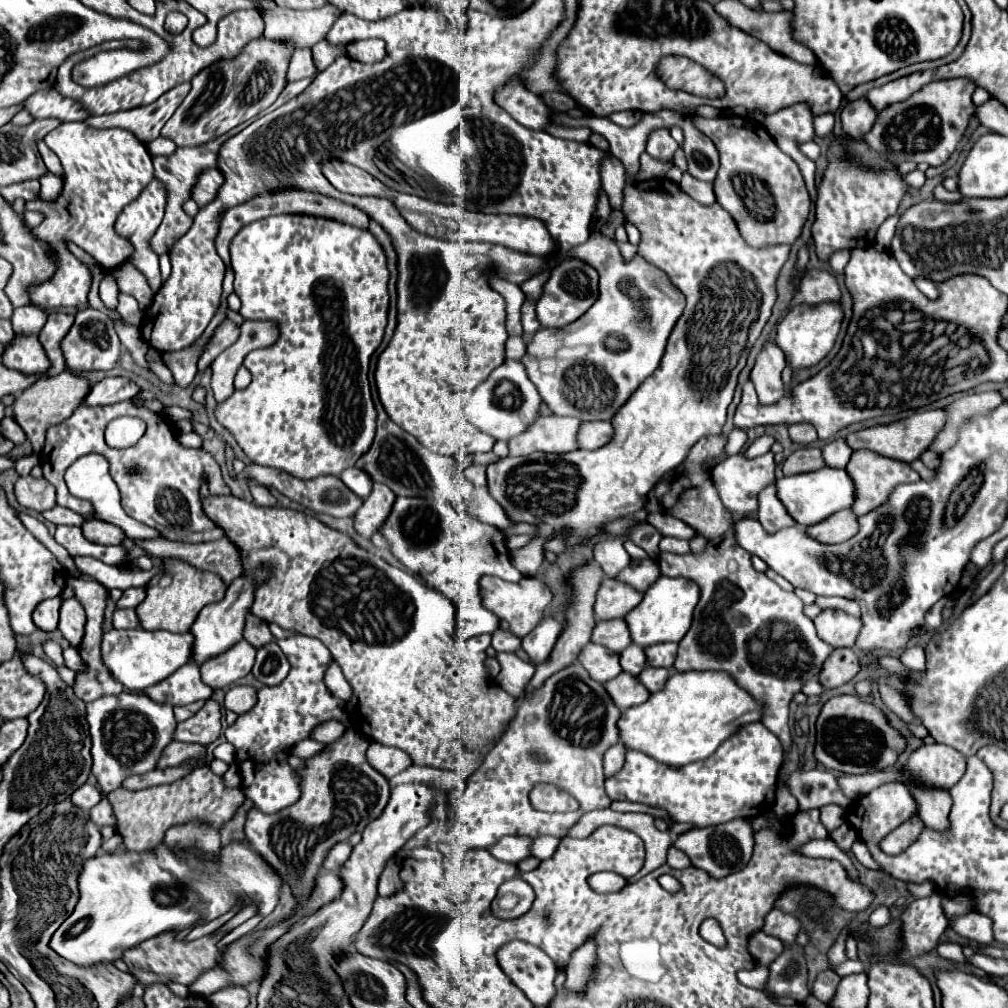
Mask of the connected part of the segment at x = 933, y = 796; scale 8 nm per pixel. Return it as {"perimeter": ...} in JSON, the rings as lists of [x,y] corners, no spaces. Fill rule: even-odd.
{"perimeter":[[[905,783],[917,805],[919,805],[919,817],[923,819],[925,827],[933,831],[949,831],[949,809],[951,809],[951,797],[949,791],[943,789],[923,789],[913,783]]]}

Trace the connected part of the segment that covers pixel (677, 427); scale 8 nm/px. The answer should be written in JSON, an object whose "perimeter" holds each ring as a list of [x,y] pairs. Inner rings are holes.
{"perimeter":[[[651,179],[625,185],[621,211],[625,213],[625,219],[641,233],[639,255],[663,269],[671,277],[671,283],[687,297],[687,307],[667,341],[661,365],[639,385],[639,391],[635,391],[635,395],[631,395],[631,399],[611,419],[615,435],[605,447],[597,451],[577,449],[567,455],[547,455],[537,451],[519,459],[503,457],[487,465],[487,487],[501,503],[509,519],[515,523],[537,523],[541,535],[555,535],[557,531],[565,529],[567,533],[563,539],[569,545],[597,535],[599,527],[607,521],[643,509],[643,499],[647,499],[647,493],[655,487],[655,483],[667,471],[677,469],[689,449],[703,435],[717,435],[723,429],[727,407],[737,385],[737,375],[745,367],[749,349],[771,315],[777,297],[775,279],[791,249],[789,245],[765,249],[751,247],[739,235],[735,219],[723,207],[719,207],[719,203],[703,207],[669,179]],[[693,357],[699,357],[699,375],[695,373]]]}

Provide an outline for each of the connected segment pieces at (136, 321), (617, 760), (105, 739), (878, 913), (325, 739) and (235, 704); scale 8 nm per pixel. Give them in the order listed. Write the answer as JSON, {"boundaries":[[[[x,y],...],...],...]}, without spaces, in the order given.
{"boundaries":[[[[121,293],[121,295],[119,295],[117,313],[121,315],[121,319],[123,319],[127,325],[135,325],[135,327],[141,325],[141,319],[139,319],[139,307],[137,307],[135,297]]],[[[617,743],[615,747],[611,747],[607,753],[605,753],[605,763],[603,763],[603,769],[605,769],[605,777],[609,775],[615,775],[621,767],[623,767],[623,761],[625,761],[625,747],[623,743]]],[[[129,691],[87,703],[87,723],[93,739],[93,775],[105,795],[119,789],[127,777],[157,769],[165,747],[175,739],[177,727],[171,705],[161,705],[141,693]]],[[[879,906],[869,917],[869,923],[875,928],[880,928],[892,922],[891,914],[887,907]]],[[[331,719],[331,723],[323,723],[323,725],[315,727],[315,731],[311,733],[311,737],[313,737],[315,741],[327,745],[327,743],[333,743],[335,739],[339,739],[339,737],[343,735],[343,731],[345,731],[345,725]]],[[[235,685],[225,695],[225,707],[235,713],[247,713],[257,703],[257,691],[247,685]]]]}

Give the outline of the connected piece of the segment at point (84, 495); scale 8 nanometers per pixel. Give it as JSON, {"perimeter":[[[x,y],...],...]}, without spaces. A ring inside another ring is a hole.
{"perimeter":[[[91,453],[91,455],[85,455],[85,457],[79,457],[65,473],[65,481],[67,481],[67,487],[69,491],[79,497],[79,499],[87,499],[91,501],[93,505],[93,517],[99,519],[99,521],[111,521],[111,525],[117,525],[119,529],[122,529],[127,538],[129,539],[151,539],[151,537],[159,537],[159,533],[151,527],[145,527],[145,524],[135,521],[132,517],[129,517],[121,503],[119,503],[119,489],[115,485],[115,481],[111,479],[109,475],[109,467],[107,467],[107,459],[103,459],[103,455],[97,455],[97,453]]]}

